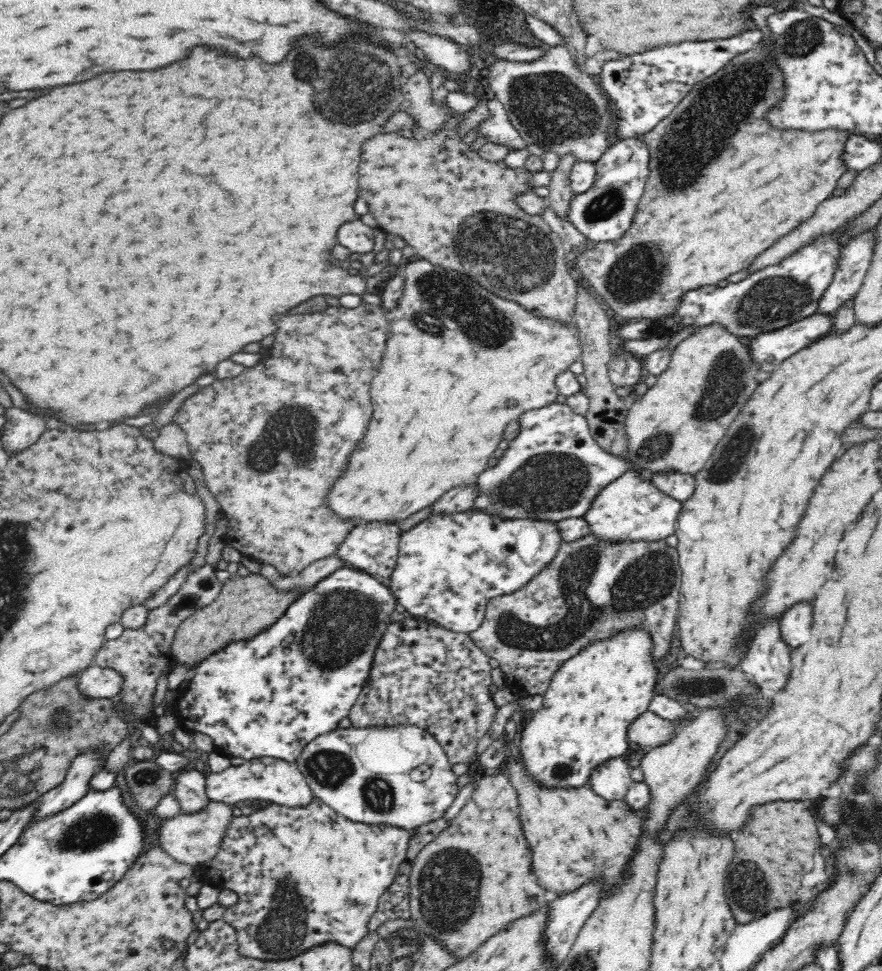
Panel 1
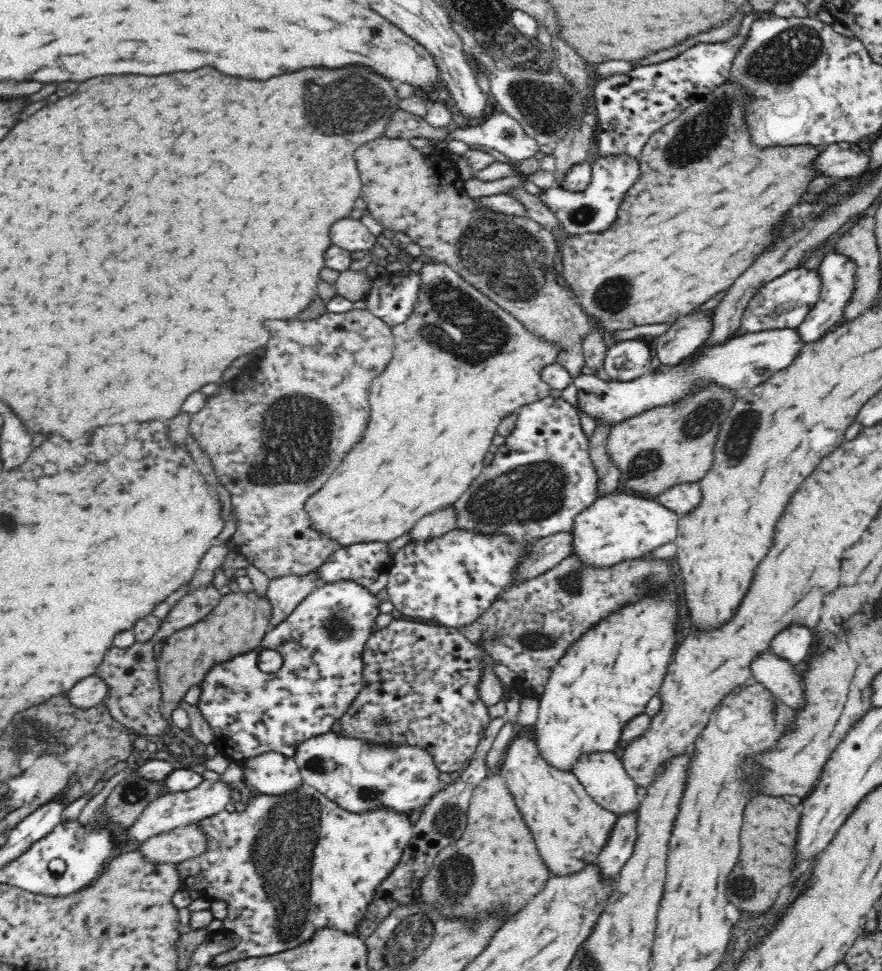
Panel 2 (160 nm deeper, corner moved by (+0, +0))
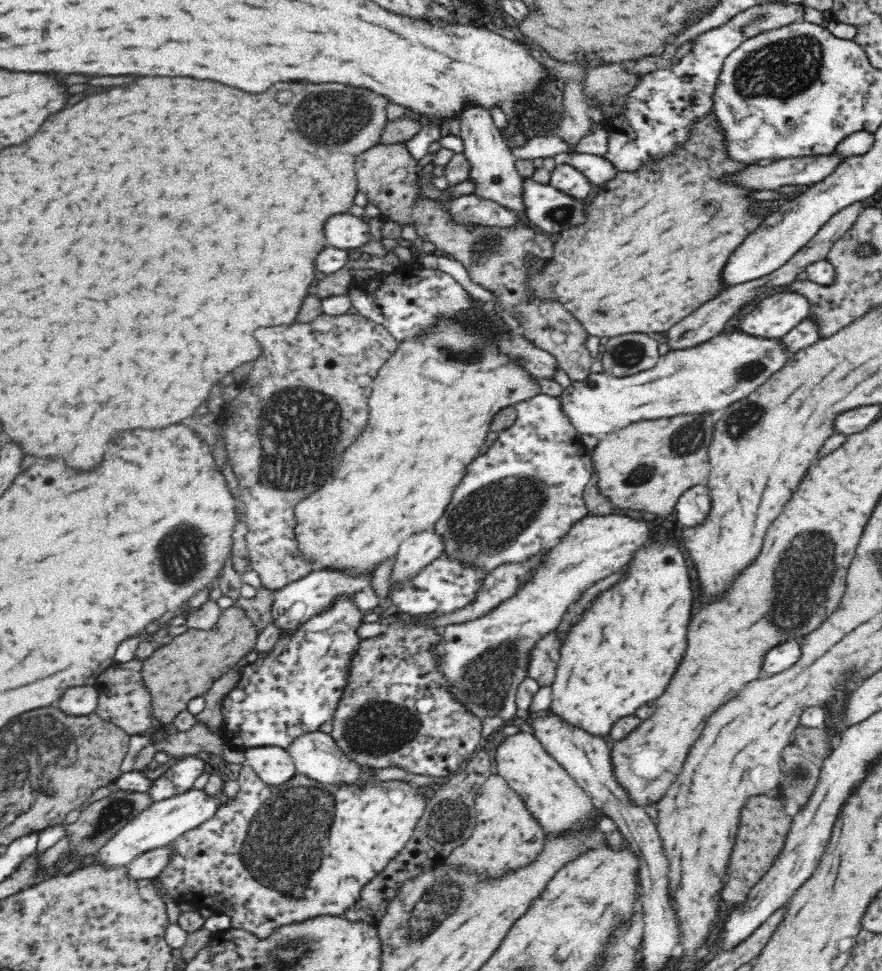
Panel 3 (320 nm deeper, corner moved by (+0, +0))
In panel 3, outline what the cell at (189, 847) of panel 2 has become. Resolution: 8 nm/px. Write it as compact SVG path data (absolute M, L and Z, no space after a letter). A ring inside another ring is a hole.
M170 846L158 847L140 854L127 866L132 880L154 879L172 858Z

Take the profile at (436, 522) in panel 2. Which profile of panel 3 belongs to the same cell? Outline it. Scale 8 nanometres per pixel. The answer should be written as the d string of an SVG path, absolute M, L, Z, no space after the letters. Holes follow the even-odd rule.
M428 529L403 540L395 554L395 562L390 572L388 598L404 585L407 585L419 572L433 560L442 555L444 543L434 529Z

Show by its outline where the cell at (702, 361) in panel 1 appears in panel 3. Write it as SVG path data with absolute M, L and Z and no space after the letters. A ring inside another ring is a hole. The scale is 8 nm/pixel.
M718 412L643 420L599 438L597 445L588 451L598 493L612 503L614 510L648 512L656 518L670 516L684 492L707 482L712 426L721 416L722 412Z

